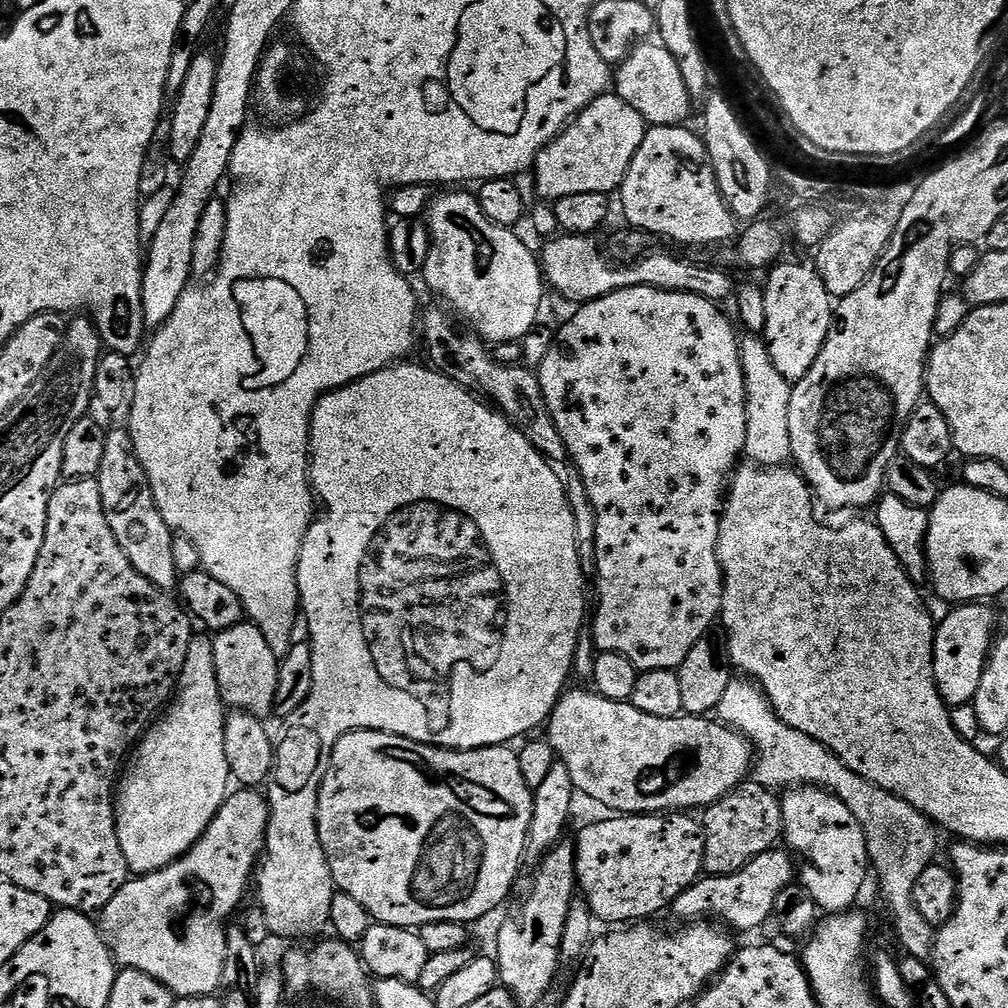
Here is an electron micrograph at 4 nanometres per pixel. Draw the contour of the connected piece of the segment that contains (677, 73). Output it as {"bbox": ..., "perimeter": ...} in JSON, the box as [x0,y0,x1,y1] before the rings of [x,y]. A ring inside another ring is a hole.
{"bbox":[614,42,694,128],"perimeter":[[[641,42],[632,49],[630,55],[615,69],[614,92],[622,98],[622,102],[634,106],[634,110],[642,114],[645,125],[657,128],[674,128],[683,125],[687,121],[684,119],[691,114],[694,104],[694,97],[686,90],[686,81],[682,78],[682,70],[674,54],[670,54],[670,50],[666,50],[659,42]]]}

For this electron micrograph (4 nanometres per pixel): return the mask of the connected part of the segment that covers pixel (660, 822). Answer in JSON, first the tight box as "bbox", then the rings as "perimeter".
{"bbox":[574,814,704,926],"perimeter":[[[616,814],[613,820],[600,820],[597,824],[588,824],[574,837],[576,845],[576,883],[582,899],[587,902],[597,921],[605,920],[608,926],[624,926],[629,922],[644,922],[655,912],[667,909],[686,889],[701,879],[704,872],[704,826],[699,819],[692,814]]]}

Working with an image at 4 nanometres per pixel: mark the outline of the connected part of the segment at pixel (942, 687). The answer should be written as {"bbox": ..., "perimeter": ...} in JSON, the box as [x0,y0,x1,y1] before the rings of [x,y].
{"bbox":[932,602,997,706],"perimeter":[[[984,602],[962,604],[953,607],[952,613],[936,624],[936,641],[932,647],[934,678],[940,696],[949,706],[970,704],[976,696],[984,663],[988,660],[988,650],[997,631],[996,616],[988,607]]]}

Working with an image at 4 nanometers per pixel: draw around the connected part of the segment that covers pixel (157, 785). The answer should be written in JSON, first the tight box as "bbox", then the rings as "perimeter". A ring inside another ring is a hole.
{"bbox":[114,635,230,874],"perimeter":[[[193,635],[190,650],[186,654],[186,666],[182,666],[175,693],[163,715],[135,745],[114,793],[116,833],[122,846],[122,854],[128,863],[128,871],[132,874],[157,872],[174,863],[180,856],[185,856],[196,845],[200,835],[208,829],[230,794],[230,773],[224,741],[226,705],[218,686],[214,646],[212,640],[207,635],[204,636]]]}

